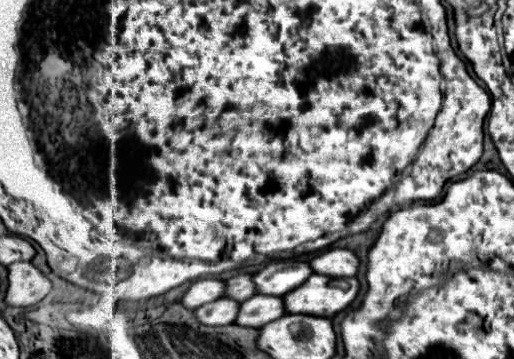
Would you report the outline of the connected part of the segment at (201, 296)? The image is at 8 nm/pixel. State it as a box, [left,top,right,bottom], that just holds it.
[183,279,225,309]

